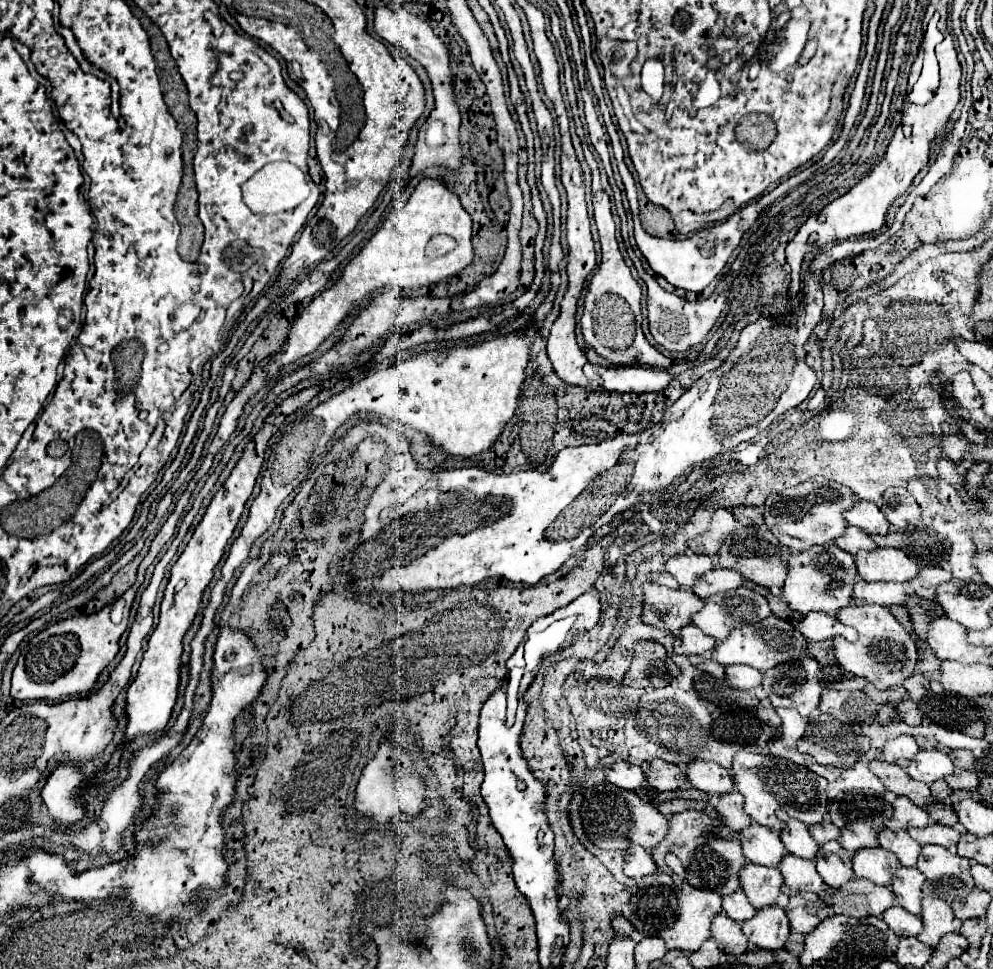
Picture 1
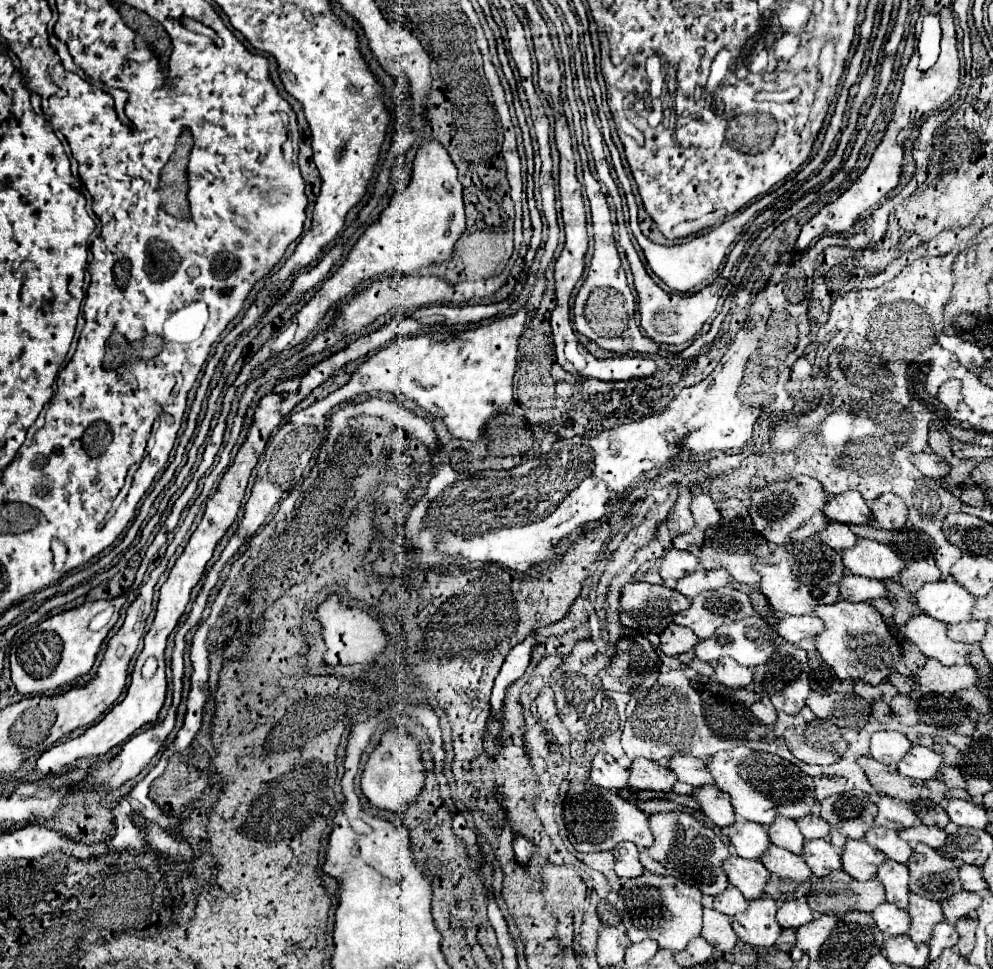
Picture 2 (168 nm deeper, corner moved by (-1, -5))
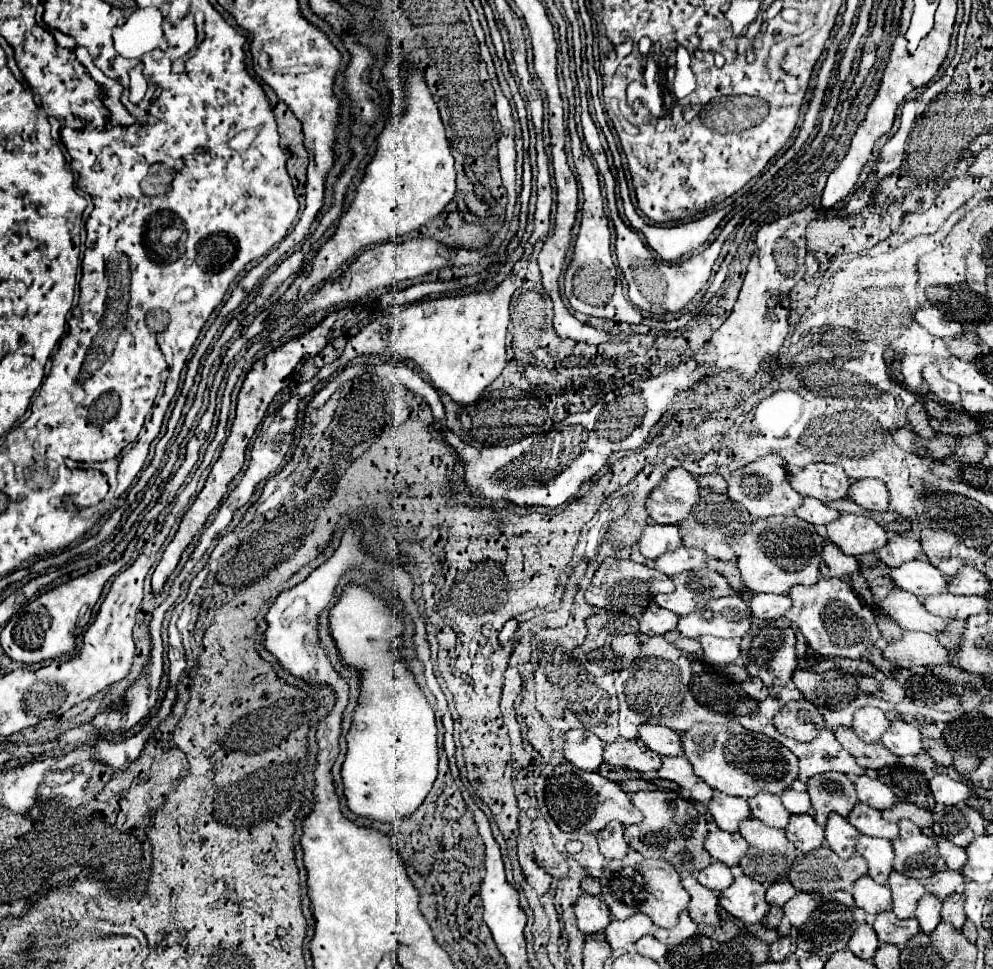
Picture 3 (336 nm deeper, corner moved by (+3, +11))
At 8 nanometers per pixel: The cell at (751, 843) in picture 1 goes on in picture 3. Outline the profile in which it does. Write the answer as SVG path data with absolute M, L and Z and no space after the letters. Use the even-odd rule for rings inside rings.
M714 792L714 798L708 804L708 810L716 824L726 832L738 832L740 822L748 820L752 816L750 806L746 800L724 796L720 792Z

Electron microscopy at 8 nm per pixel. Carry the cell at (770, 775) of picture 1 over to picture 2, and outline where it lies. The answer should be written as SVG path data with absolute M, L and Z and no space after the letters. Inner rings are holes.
M736 746L734 750L716 752L708 760L708 772L714 784L730 794L732 808L738 816L750 822L770 824L776 814L798 820L810 814L814 798L814 780L804 774L796 764L768 752L756 752L746 746Z

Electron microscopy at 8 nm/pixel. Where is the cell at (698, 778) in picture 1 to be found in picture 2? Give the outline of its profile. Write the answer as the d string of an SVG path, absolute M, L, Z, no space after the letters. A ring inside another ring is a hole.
M672 754L668 768L678 776L678 780L698 788L704 784L714 784L712 776L708 776L704 760L698 760L690 754Z

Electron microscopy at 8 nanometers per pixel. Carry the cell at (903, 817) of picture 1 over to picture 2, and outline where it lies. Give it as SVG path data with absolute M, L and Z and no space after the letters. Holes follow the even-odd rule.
M882 796L880 802L876 802L876 806L878 806L878 812L874 816L874 824L878 824L878 826L902 830L902 828L914 826L918 822L918 816L914 814L912 806L902 800Z

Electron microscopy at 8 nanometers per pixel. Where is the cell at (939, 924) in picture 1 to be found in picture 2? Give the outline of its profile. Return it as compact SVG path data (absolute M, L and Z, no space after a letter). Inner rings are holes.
M910 894L906 912L910 914L910 920L912 920L912 928L908 930L908 936L916 944L928 942L932 934L932 926L944 920L944 914L938 902L924 900L924 896L916 896L916 894Z

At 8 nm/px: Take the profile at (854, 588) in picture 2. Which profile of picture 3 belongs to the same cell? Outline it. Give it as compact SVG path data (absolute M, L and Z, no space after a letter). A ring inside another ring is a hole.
M828 542L824 544L824 564L820 570L828 578L846 578L852 574L860 574L860 562L858 558L842 554L836 544Z

